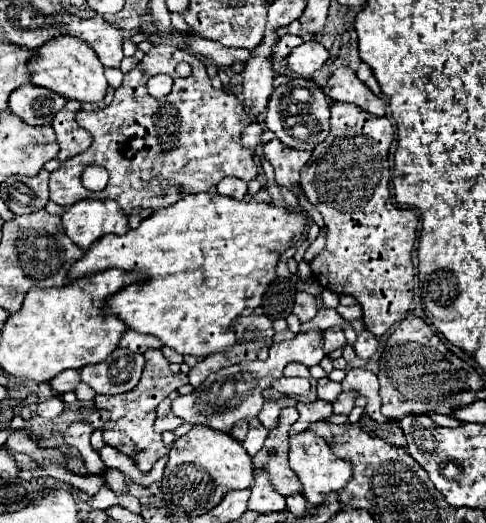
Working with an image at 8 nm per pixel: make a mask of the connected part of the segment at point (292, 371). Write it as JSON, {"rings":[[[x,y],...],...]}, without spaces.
{"rings":[[[287,364],[283,374],[285,376],[301,376],[301,378],[308,378],[309,382],[317,382],[315,378],[309,376],[309,368],[305,368],[301,364]]]}

